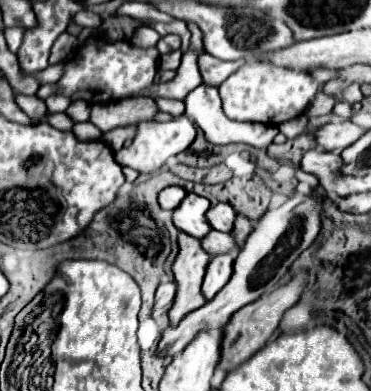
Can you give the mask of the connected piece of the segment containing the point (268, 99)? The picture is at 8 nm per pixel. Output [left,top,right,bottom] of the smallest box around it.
[220,62,320,126]

